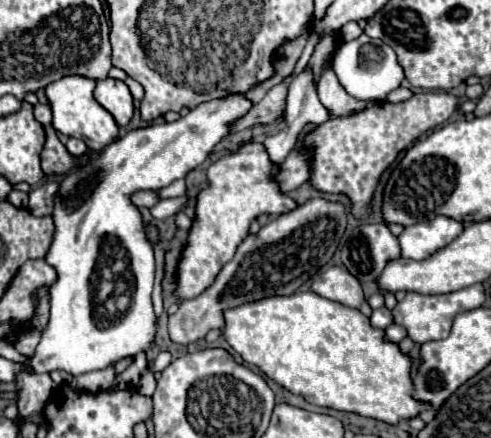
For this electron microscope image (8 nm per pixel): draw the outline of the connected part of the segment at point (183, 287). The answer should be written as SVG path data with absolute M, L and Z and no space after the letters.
M244 143L236 153L226 155L208 167L206 174L210 185L200 191L196 201L196 219L188 235L184 257L178 265L176 295L182 299L194 299L208 289L220 269L234 257L238 245L248 235L250 223L258 215L282 215L298 207L294 199L280 193L278 183L272 179L274 173L276 167L270 163L268 153L260 143Z

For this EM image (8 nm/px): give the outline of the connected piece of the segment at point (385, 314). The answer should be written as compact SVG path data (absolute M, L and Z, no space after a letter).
M380 307L380 309L374 309L372 317L372 327L378 327L378 329L386 329L390 323L392 323L392 313L386 309L386 307Z

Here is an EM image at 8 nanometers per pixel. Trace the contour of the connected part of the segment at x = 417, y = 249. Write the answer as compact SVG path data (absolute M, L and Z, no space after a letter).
M436 217L434 221L410 225L398 237L402 247L402 257L408 259L426 259L438 249L446 247L462 233L464 225L452 217Z

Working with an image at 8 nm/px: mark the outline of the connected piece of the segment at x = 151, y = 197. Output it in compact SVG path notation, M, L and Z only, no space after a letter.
M138 191L132 195L132 201L136 207L148 207L150 209L158 201L158 197L154 191Z

